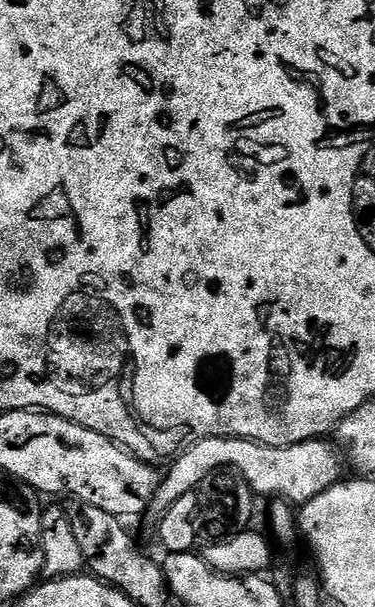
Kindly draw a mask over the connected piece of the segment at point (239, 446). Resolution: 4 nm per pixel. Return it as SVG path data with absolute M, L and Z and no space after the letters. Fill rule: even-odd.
M205 437L191 441L169 462L170 470L159 480L158 490L150 501L149 516L155 519L165 517L176 499L184 499L184 495L195 492L201 481L219 471L233 471L243 477L251 494L258 496L259 493L265 499L289 501L295 507L307 505L316 499L316 495L338 484L344 473L343 462L335 446L326 443L325 440L315 439L288 447L272 447L239 437Z

